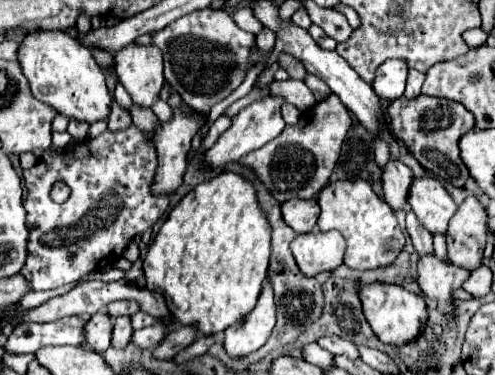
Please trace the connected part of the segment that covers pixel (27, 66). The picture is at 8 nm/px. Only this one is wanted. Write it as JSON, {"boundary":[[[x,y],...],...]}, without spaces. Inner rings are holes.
{"boundary":[[[42,29],[26,33],[18,45],[18,63],[22,73],[28,77],[32,95],[56,107],[68,119],[94,123],[110,115],[112,95],[106,89],[104,73],[92,57],[92,49],[86,49],[86,45],[72,37],[66,37],[66,33]]]}

